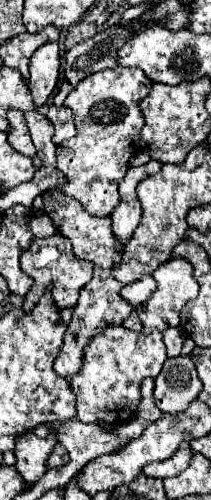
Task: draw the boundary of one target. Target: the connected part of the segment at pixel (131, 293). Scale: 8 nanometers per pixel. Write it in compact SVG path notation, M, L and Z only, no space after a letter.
M146 275L146 277L142 277L140 281L134 281L134 283L126 285L126 287L122 289L122 297L124 297L130 305L136 307L136 305L144 303L144 301L154 293L156 287L157 283L153 276Z

